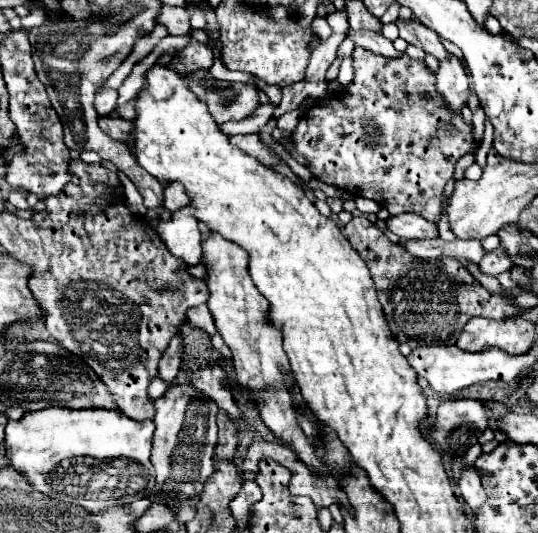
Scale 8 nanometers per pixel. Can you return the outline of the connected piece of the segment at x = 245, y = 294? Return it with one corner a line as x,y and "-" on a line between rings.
211,232
209,238
203,242
203,264
209,270
207,286
209,286
209,300
207,306
215,318
217,330
221,332
225,344
229,346
235,362
235,374
237,382
241,386
247,386
259,406
261,418
267,424
267,428
279,436
281,440
289,442
293,452
313,470
319,470
328,474
327,468
323,468
317,452
313,450
315,446
311,444
309,438
301,432
301,426
297,422
297,412
291,404
291,392
287,390
285,378
279,372
279,366
287,368
287,356
281,348
281,332
271,326
265,318
267,314
267,300
261,296
247,272
249,256
243,248
237,244
221,238
219,234

